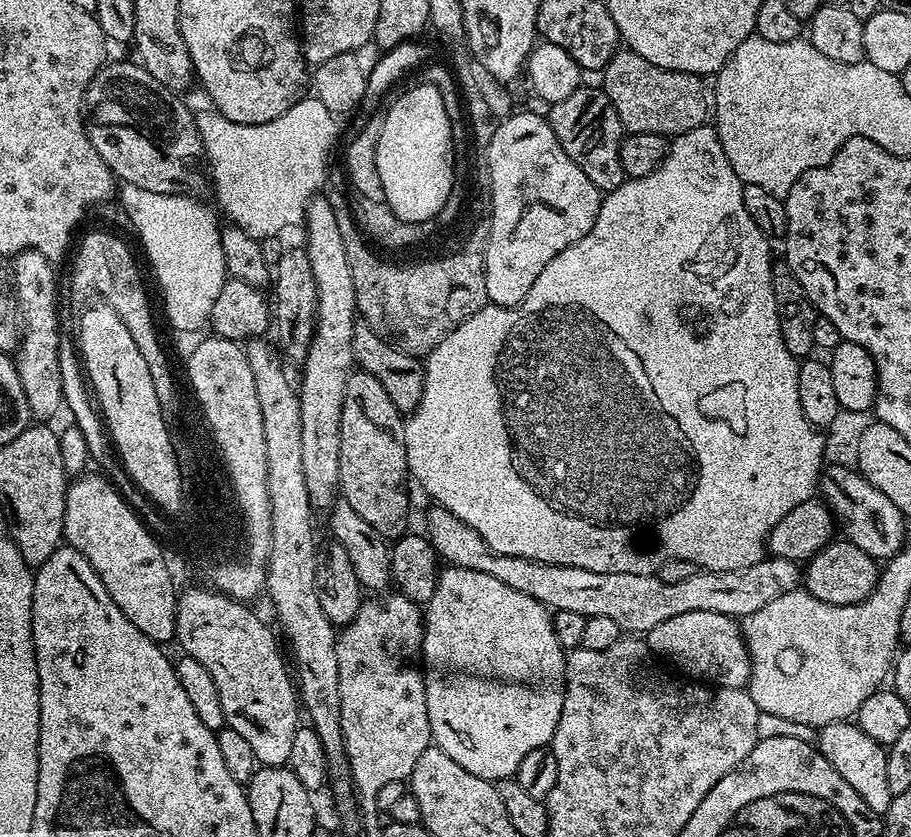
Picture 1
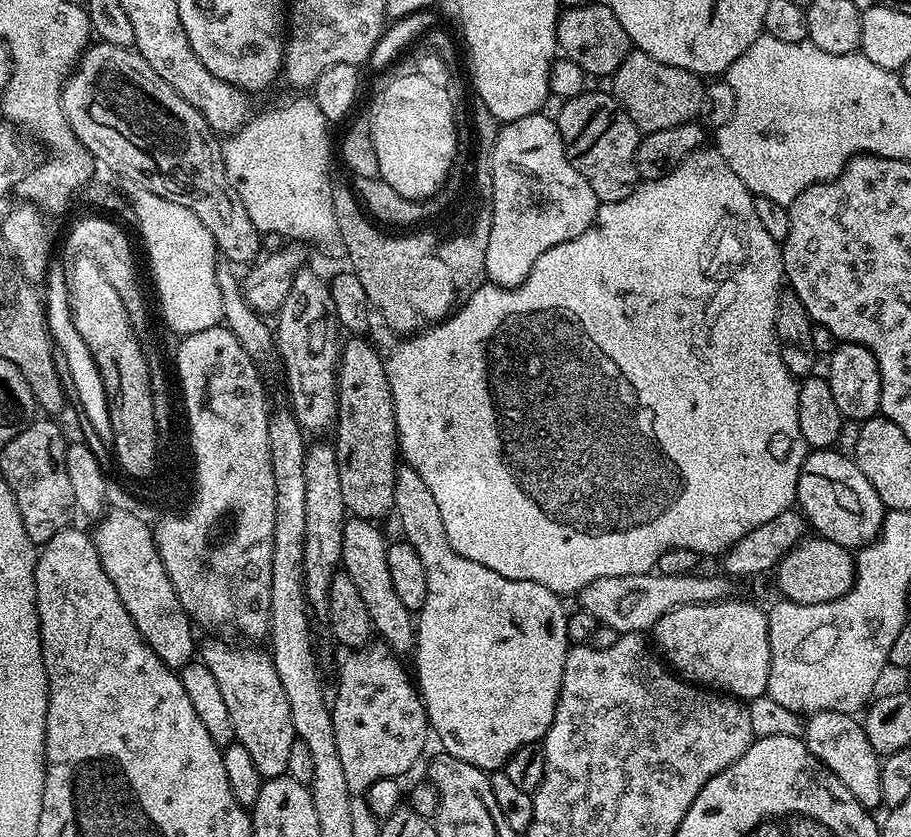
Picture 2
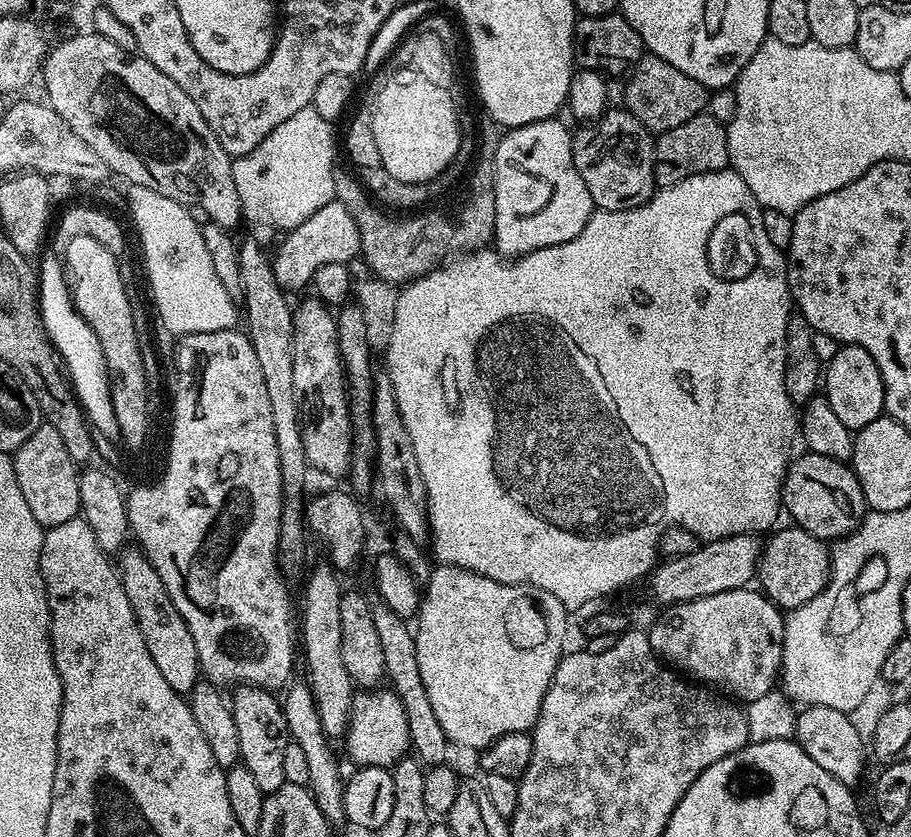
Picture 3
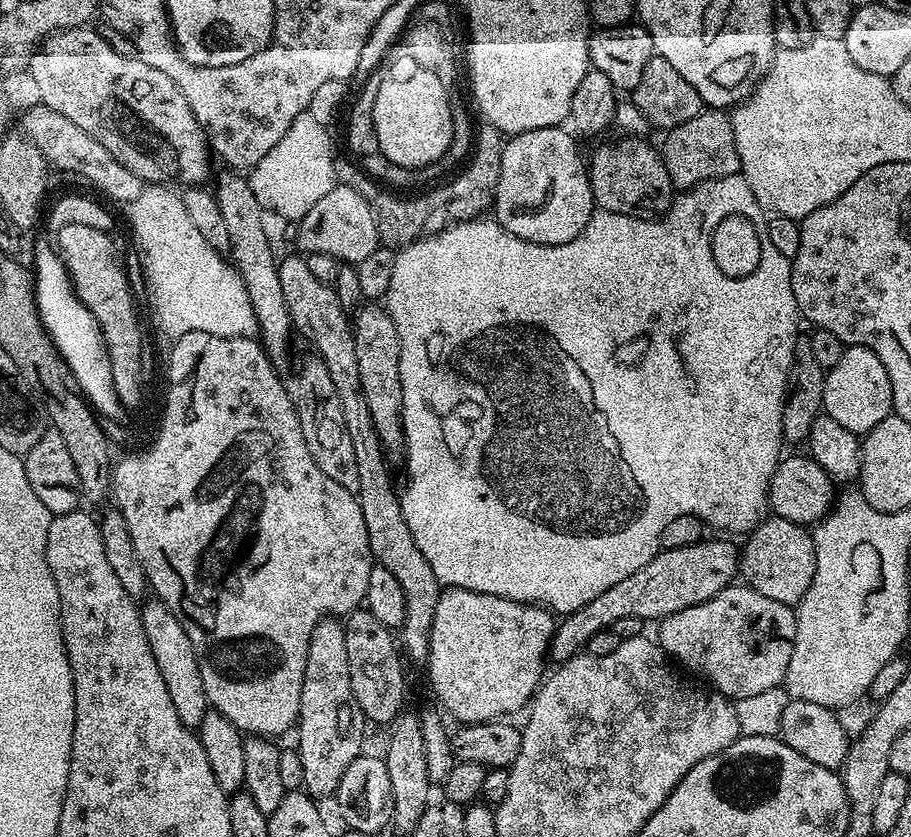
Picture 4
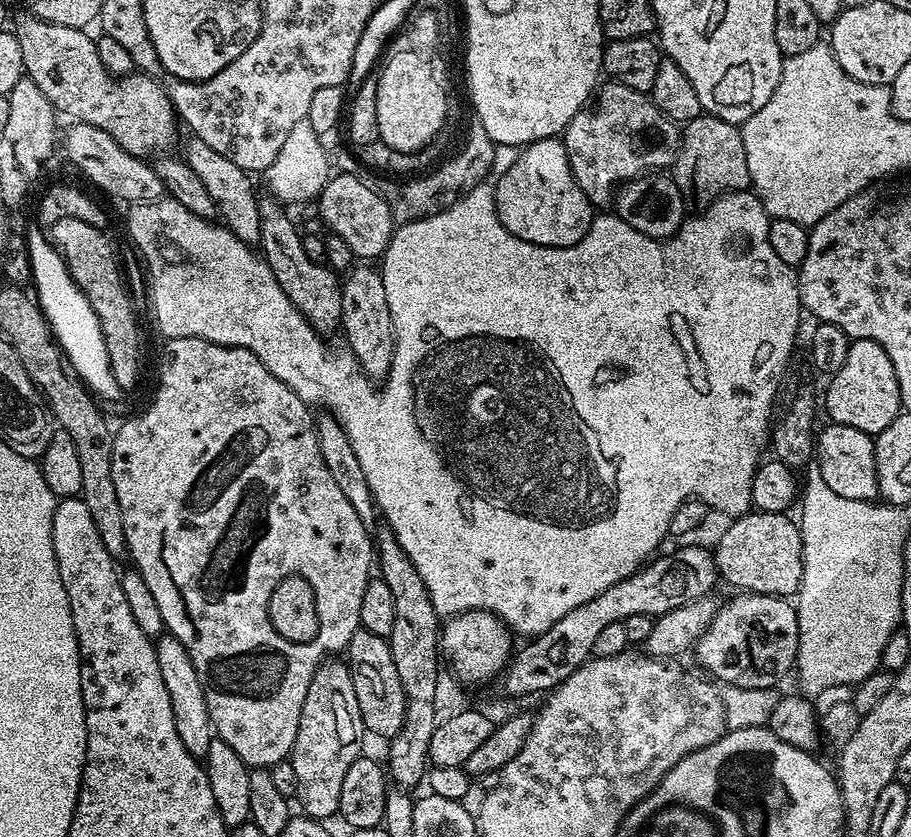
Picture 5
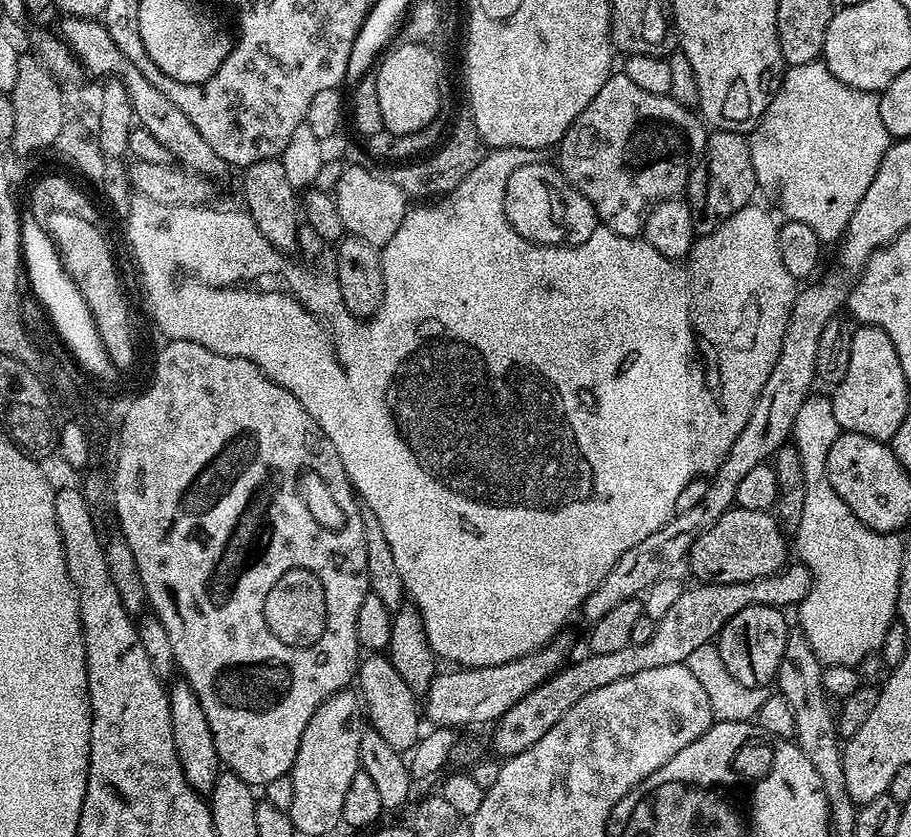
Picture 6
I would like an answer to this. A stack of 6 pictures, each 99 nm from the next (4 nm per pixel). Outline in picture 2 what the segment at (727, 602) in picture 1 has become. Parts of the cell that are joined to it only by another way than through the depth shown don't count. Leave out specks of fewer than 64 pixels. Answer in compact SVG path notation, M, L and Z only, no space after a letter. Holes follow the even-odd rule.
M651 571L614 578L598 578L590 581L578 593L579 607L586 614L594 614L597 622L603 627L613 628L618 634L644 634L656 625L662 614L670 614L670 610L678 610L678 606L713 604L719 600L727 600L733 595L733 581L727 575L700 575L662 576Z

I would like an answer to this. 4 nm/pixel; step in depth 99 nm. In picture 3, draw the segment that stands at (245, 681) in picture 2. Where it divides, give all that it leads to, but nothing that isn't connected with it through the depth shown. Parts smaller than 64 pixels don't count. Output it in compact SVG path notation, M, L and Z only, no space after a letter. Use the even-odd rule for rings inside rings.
M240 686L231 693L230 703L234 714L234 723L238 726L238 746L240 758L250 770L250 775L258 782L258 790L265 794L278 790L284 785L286 773L282 763L282 757L286 746L290 742L288 723L284 717L284 710L279 699L276 700L271 691Z

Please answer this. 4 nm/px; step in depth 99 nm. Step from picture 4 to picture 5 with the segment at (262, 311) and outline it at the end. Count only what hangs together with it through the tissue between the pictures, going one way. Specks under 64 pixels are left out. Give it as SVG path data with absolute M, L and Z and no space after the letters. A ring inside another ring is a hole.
M189 135L187 139L182 159L188 163L190 170L194 170L194 174L198 174L198 178L202 178L210 198L214 198L214 206L223 227L229 228L239 240L246 242L249 246L259 245L262 218L258 214L260 196L252 185L253 177L246 170L242 170L242 166L230 162L226 154L218 154L218 150L206 146L202 138Z

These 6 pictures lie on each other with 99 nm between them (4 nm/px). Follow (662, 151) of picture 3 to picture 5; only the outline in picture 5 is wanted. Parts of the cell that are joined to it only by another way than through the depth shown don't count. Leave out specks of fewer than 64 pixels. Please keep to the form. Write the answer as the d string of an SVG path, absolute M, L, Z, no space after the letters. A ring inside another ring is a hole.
M701 114L683 125L680 149L670 175L676 181L685 205L703 210L725 192L742 192L751 185L750 166L746 166L746 146L737 125L717 116Z

